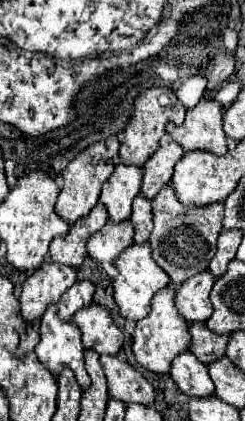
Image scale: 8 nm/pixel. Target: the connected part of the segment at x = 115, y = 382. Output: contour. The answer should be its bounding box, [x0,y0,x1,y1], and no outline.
[101,355,155,405]

